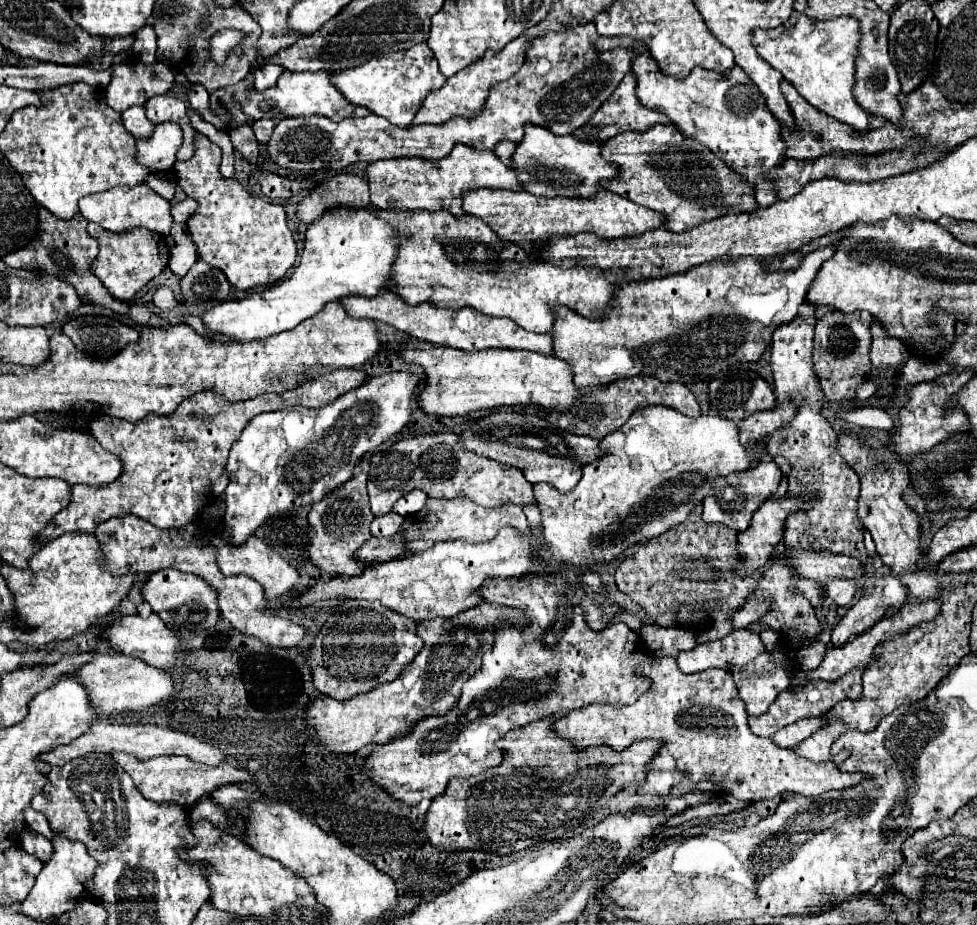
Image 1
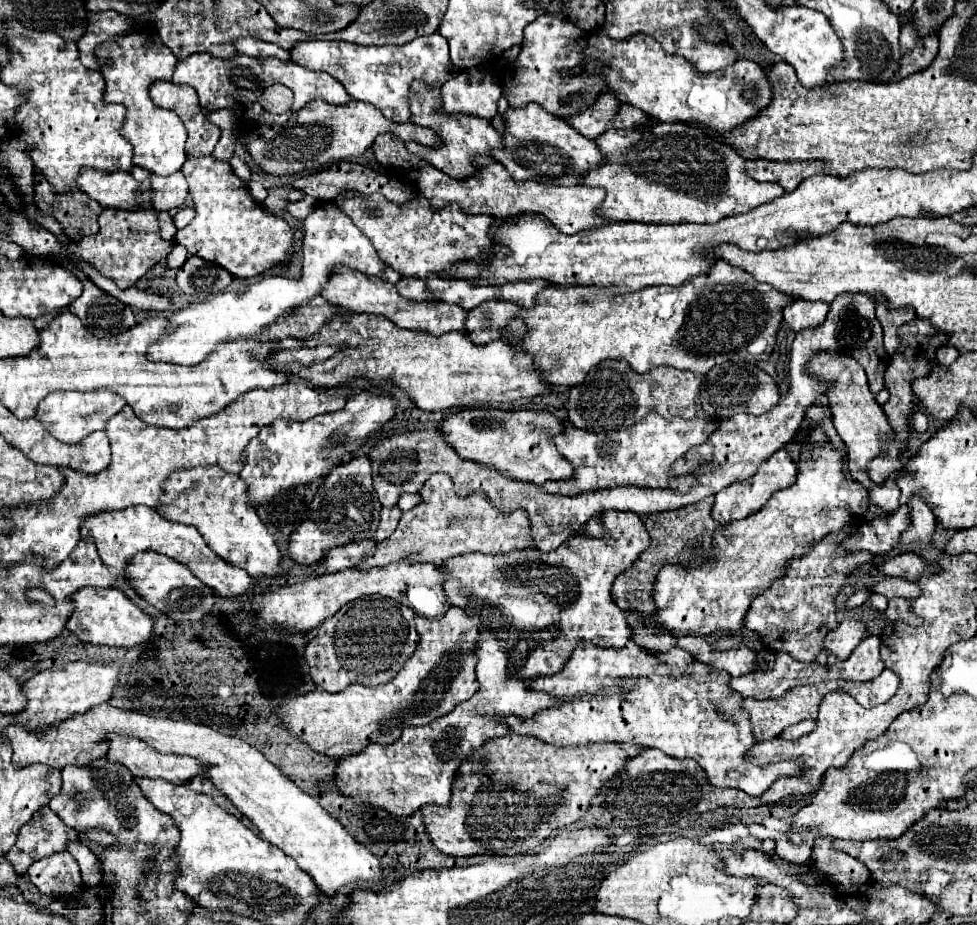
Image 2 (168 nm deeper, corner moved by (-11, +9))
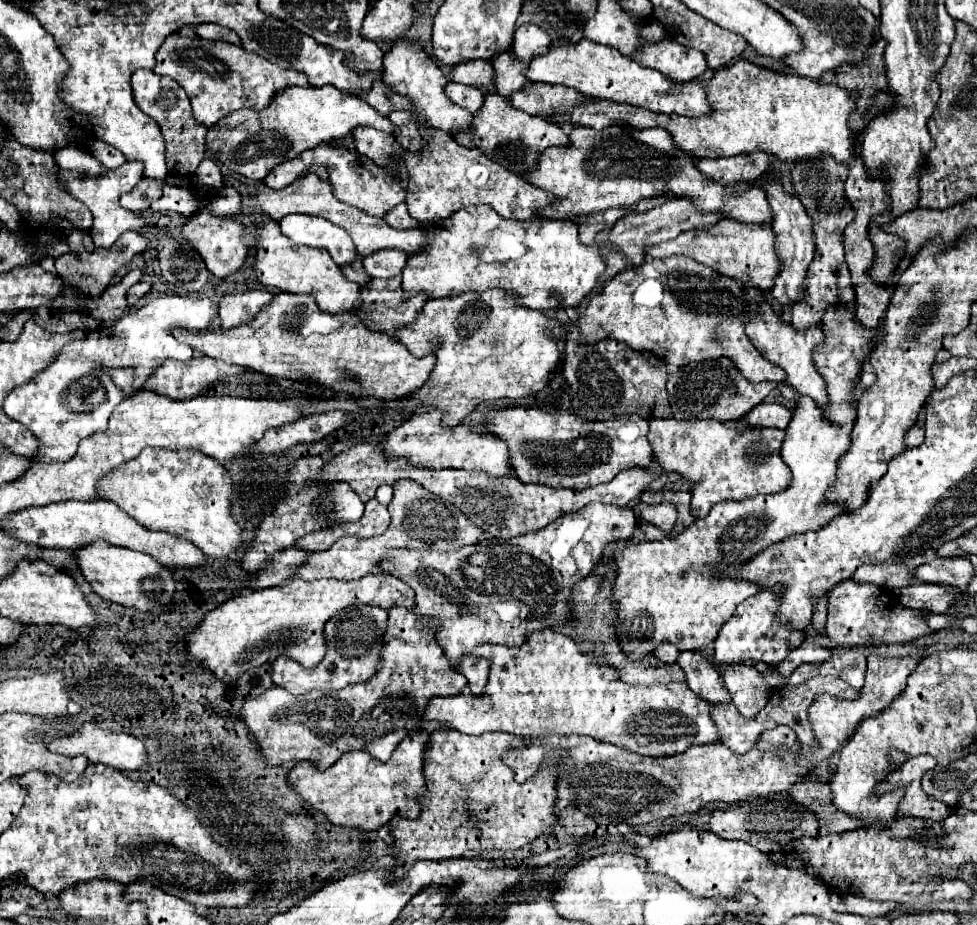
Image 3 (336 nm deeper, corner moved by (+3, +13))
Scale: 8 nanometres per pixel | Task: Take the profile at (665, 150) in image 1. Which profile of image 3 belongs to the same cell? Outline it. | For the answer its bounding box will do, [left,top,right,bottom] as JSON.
[524,126,772,222]

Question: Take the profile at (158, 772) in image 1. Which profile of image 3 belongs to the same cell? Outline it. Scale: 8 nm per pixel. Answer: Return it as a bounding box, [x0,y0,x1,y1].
[48,724,150,770]

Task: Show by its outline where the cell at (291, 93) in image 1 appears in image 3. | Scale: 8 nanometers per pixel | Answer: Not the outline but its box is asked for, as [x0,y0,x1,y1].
[154,34,310,126]

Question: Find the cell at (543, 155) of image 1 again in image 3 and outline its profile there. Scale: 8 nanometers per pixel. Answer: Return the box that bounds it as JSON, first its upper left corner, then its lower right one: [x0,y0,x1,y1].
[454,94,568,174]

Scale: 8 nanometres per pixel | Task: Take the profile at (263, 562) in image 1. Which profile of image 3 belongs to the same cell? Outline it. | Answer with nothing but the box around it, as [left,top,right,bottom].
[104,450,242,558]

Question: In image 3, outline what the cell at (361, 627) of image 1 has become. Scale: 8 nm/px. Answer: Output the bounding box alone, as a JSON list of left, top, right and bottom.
[272,604,388,694]

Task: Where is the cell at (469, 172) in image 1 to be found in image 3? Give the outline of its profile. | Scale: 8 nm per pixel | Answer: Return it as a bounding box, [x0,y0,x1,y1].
[382,42,472,154]

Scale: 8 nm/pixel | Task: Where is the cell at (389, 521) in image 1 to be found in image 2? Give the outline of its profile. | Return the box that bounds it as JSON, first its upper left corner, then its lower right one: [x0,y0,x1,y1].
[372,506,402,542]

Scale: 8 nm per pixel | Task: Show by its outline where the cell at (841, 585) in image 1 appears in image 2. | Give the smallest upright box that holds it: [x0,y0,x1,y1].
[866,578,920,600]

